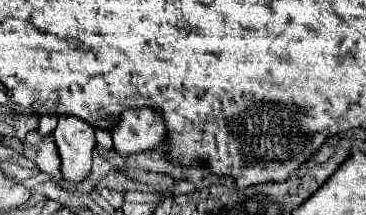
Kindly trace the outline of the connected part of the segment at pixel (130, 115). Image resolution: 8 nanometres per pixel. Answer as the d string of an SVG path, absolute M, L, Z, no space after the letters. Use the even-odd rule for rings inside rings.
M135 108L123 112L119 124L111 130L113 150L119 156L131 156L153 150L165 142L167 126L159 110Z

